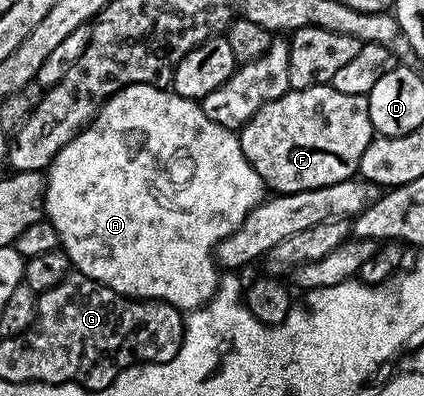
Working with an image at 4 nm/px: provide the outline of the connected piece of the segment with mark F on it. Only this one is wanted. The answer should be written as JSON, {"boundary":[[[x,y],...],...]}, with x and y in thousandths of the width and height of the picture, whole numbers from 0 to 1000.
{"boundary":[[[783,212],[743,215],[719,225],[682,225],[656,250],[620,265],[561,331],[571,391],[608,432],[625,470],[644,490],[731,482],[778,472],[778,462],[833,455],[847,439],[854,391],[873,371],[882,328],[873,311],[868,247],[854,240],[814,240],[788,230]]]}

